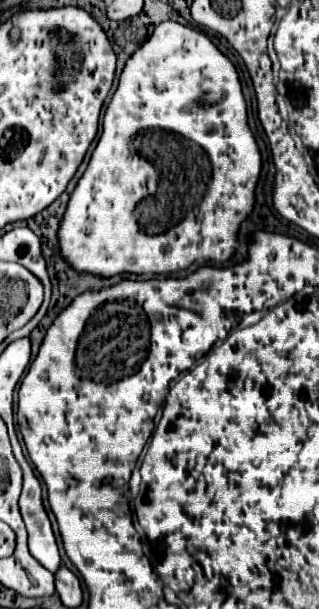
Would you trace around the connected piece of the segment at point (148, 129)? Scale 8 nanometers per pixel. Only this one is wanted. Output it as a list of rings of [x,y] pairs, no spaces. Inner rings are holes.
[[[163,21],[161,25],[155,27],[153,35],[133,53],[133,57],[127,61],[119,87],[105,111],[103,117],[103,133],[101,139],[91,155],[89,167],[79,179],[65,217],[59,227],[59,237],[61,237],[61,253],[63,257],[77,269],[77,271],[87,271],[93,275],[101,277],[113,277],[113,275],[137,275],[139,279],[149,279],[151,275],[165,275],[173,271],[183,271],[187,269],[195,259],[203,261],[215,261],[215,263],[225,263],[231,259],[237,247],[237,229],[239,223],[251,213],[253,201],[255,201],[255,183],[259,179],[261,171],[261,155],[257,149],[257,143],[253,139],[253,133],[247,125],[247,105],[241,93],[239,85],[239,75],[233,67],[233,63],[211,43],[211,39],[195,29],[189,29],[177,21]]]

